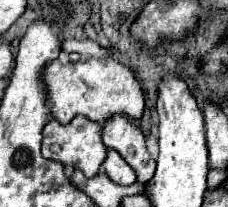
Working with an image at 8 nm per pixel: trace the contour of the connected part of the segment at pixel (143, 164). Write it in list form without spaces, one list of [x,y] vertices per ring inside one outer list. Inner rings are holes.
[[[112,116],[104,124],[102,132],[104,144],[112,150],[116,150],[136,172],[138,182],[148,184],[154,176],[154,158],[146,150],[146,138],[144,134],[130,124],[124,116]]]

